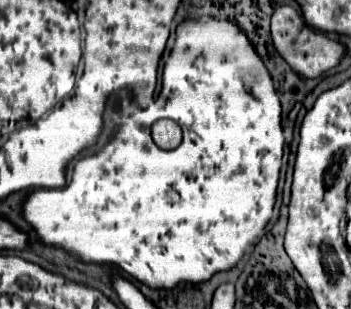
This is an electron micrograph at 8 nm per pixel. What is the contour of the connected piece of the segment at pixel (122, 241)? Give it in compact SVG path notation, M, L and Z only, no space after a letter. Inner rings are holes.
M210 18L208 22L182 20L176 26L176 42L174 42L174 48L170 52L170 60L164 66L164 76L162 78L164 78L162 80L162 90L160 90L158 98L148 108L140 108L140 106L134 106L134 104L124 108L124 112L120 112L122 122L120 122L120 128L114 134L114 138L100 152L96 152L92 156L84 156L76 162L72 180L70 180L70 184L66 184L66 188L34 190L26 198L26 202L22 204L22 216L32 226L32 230L36 232L38 242L44 244L44 246L62 248L62 250L66 250L68 254L76 256L78 260L82 260L86 264L120 268L122 272L126 272L128 276L132 276L134 280L150 286L150 288L174 290L180 284L196 286L196 284L208 282L214 274L236 268L236 264L244 256L246 248L256 244L266 234L266 226L274 216L276 190L278 190L278 178L280 178L280 166L282 166L282 150L284 150L284 132L282 132L282 124L280 124L282 122L282 108L280 108L280 100L278 100L274 82L272 82L270 74L266 72L266 68L262 64L262 58L254 50L248 36L238 28L238 24L234 24L230 20L222 20L222 18ZM252 68L260 70L260 78L252 86L246 86L248 76L244 76L244 72L248 72ZM160 118L170 118L170 120L180 124L184 140L178 148L160 150L154 144L154 140L150 138L150 126L154 124L154 120L160 120Z

